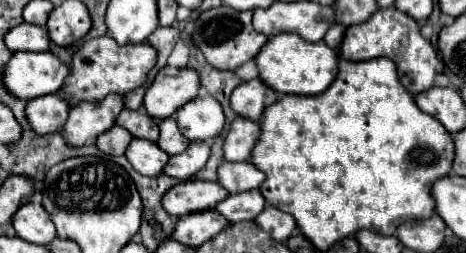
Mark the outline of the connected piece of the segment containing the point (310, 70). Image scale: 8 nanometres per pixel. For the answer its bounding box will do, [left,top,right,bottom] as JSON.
[254,33,338,95]

